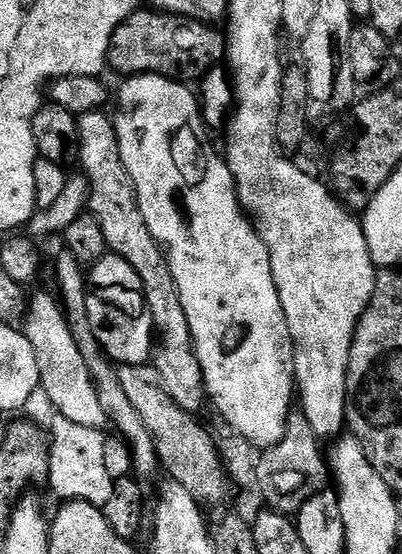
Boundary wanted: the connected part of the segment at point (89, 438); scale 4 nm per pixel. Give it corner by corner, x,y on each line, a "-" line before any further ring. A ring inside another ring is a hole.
71,420
60,421
51,433
48,489
53,489
61,500
90,502
104,508
115,481
103,461
106,441
106,435
100,430
83,428
83,424
73,424

